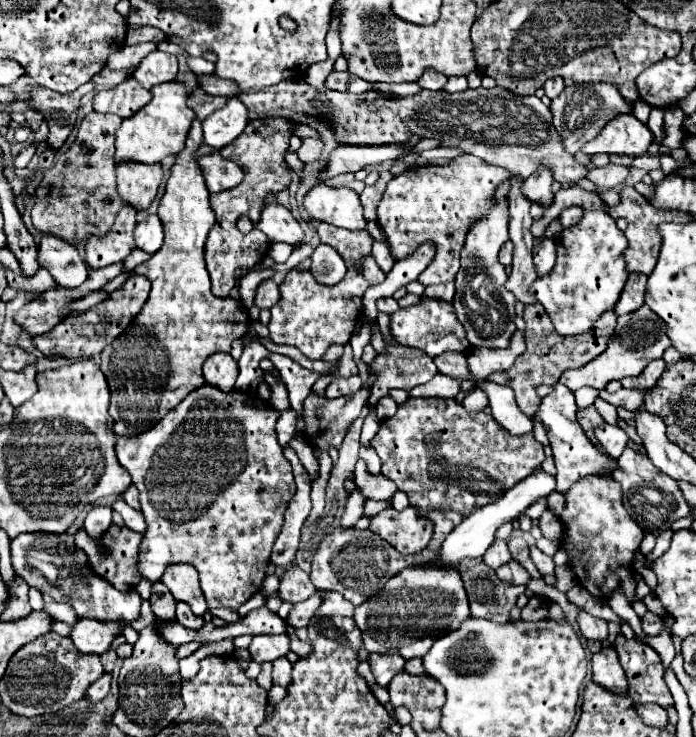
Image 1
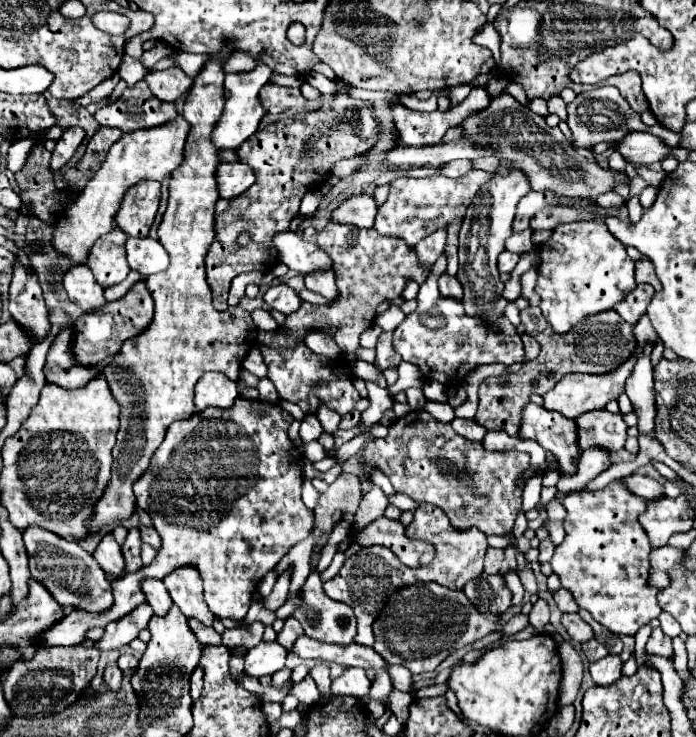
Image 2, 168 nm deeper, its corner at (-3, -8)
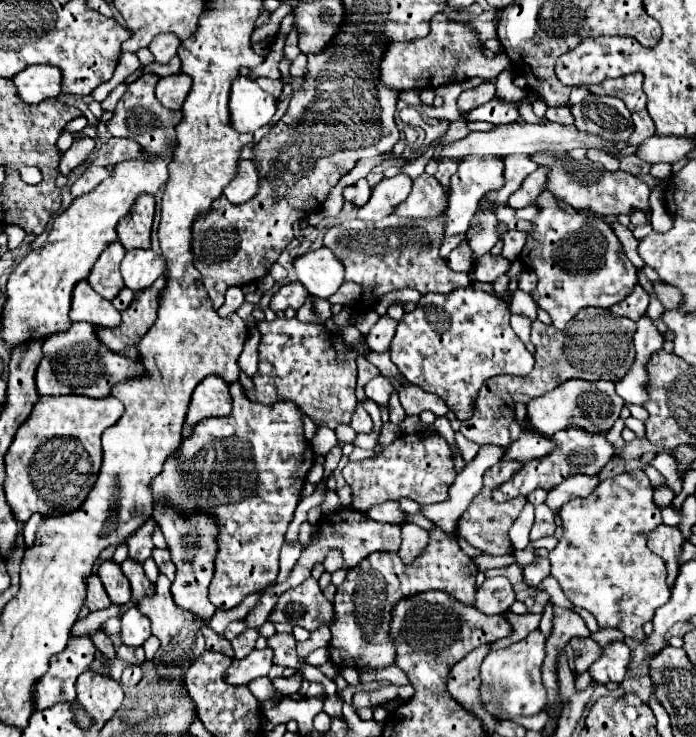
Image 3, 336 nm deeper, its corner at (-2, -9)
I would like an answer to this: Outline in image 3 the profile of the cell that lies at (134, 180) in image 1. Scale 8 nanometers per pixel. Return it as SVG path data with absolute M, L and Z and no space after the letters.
M145 194L135 200L129 216L123 216L119 220L117 236L119 242L125 246L125 250L151 248L153 214L155 214L155 198Z

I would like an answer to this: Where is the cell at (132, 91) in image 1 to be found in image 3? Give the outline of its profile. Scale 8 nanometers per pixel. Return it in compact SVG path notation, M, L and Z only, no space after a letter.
M143 74L133 84L129 84L127 92L123 94L123 98L119 100L119 104L113 112L113 118L105 126L111 136L131 138L139 146L143 146L143 150L147 150L151 154L165 154L165 148L169 148L169 144L175 140L175 126L179 124L179 120L183 116L179 110L169 110L163 104L159 104L159 100L155 98L157 80L159 80L159 76L155 76L155 74Z

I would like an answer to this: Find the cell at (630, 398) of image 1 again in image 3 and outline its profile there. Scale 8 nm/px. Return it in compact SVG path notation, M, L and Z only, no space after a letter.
M565 428L557 434L553 434L553 440L557 442L557 448L551 454L523 464L523 468L511 480L507 480L505 484L501 484L499 488L493 490L493 498L497 502L511 500L519 494L527 496L535 488L551 490L557 484L561 484L563 480L567 480L569 476L577 474L577 472L581 472L581 474L599 474L601 468L613 458L613 446L607 440L607 436L601 434L601 432L593 434L593 432L585 432L583 428Z

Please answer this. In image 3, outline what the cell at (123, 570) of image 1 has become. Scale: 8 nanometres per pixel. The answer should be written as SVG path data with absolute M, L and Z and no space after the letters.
M147 520L133 536L129 536L127 546L129 546L129 558L137 562L145 562L151 556L153 542L151 542L151 532L153 532L155 520Z

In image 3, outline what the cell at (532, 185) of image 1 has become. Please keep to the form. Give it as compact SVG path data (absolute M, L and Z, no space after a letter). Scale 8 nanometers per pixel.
M509 230L505 236L503 236L503 256L507 256L509 260L517 260L523 246L525 246L525 240L527 240L527 234L523 232L517 232L517 230Z

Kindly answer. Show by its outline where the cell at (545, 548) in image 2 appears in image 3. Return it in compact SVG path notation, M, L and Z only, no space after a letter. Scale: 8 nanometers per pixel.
M535 556L535 560L523 568L523 578L529 586L537 586L547 574L549 574L549 560L541 556Z

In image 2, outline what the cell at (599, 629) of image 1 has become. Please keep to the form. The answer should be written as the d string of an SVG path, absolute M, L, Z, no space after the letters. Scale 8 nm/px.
M564 613L562 625L566 627L566 633L576 641L588 641L594 637L592 627L578 613Z

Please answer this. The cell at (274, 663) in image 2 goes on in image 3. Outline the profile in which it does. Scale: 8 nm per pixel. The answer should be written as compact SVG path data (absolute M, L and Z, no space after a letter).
M269 648L253 650L247 658L233 660L231 668L225 672L225 680L233 686L247 684L255 678L267 676L271 666L273 666L273 652L269 652Z

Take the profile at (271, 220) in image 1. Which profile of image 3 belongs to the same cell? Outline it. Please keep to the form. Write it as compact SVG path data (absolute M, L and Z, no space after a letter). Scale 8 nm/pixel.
M325 246L293 258L291 266L297 274L297 280L309 290L309 294L317 298L329 298L345 282L343 264Z

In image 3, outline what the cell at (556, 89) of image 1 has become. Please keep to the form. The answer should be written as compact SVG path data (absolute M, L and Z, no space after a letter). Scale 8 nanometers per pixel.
M567 106L547 108L547 118L551 122L557 122L557 124L573 124L573 116L571 116L571 110Z

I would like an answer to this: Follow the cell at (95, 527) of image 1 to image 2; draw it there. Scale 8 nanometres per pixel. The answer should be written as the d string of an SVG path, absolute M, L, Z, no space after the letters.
M104 535L96 553L94 553L96 563L100 569L106 573L108 579L120 579L124 571L124 557L120 551L120 545L114 541L112 535Z

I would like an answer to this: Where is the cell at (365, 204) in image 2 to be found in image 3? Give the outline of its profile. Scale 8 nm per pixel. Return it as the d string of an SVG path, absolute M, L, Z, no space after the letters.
M397 174L395 178L383 178L371 192L367 204L359 208L361 220L383 220L393 212L393 208L407 198L411 192L411 178Z

